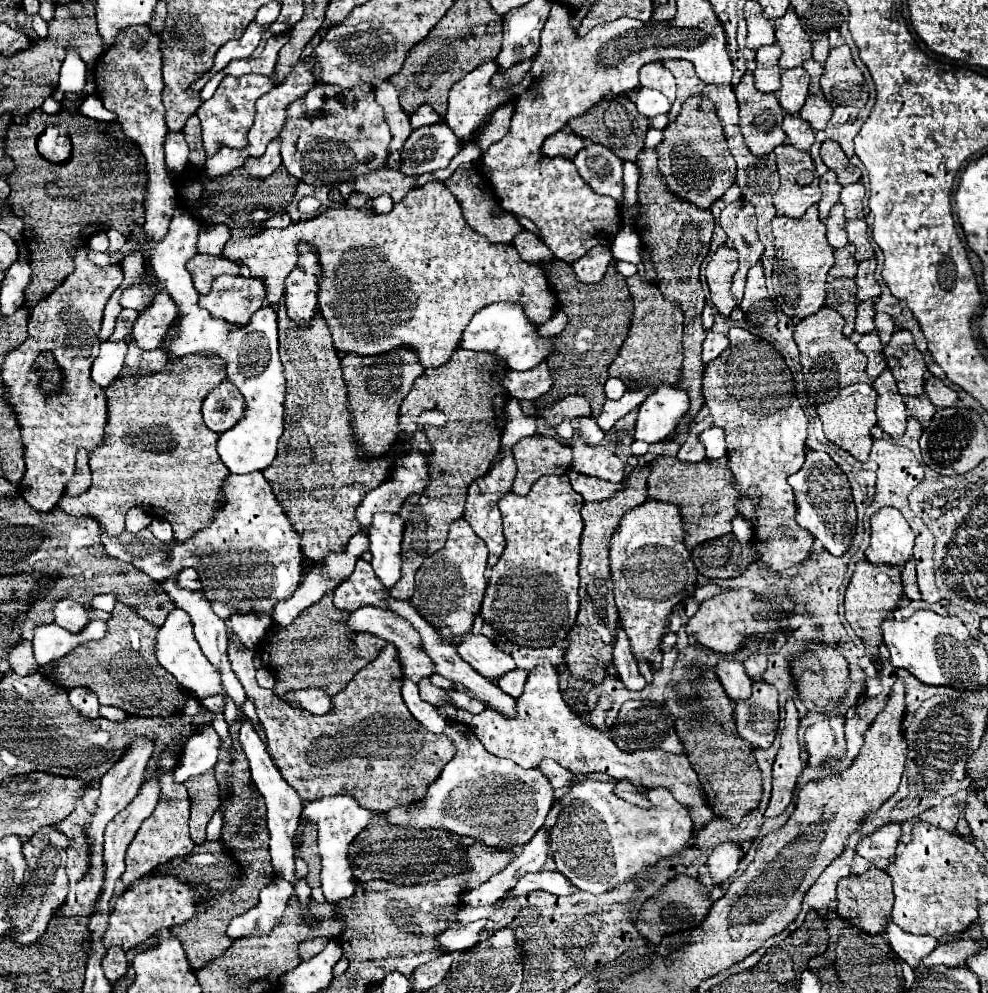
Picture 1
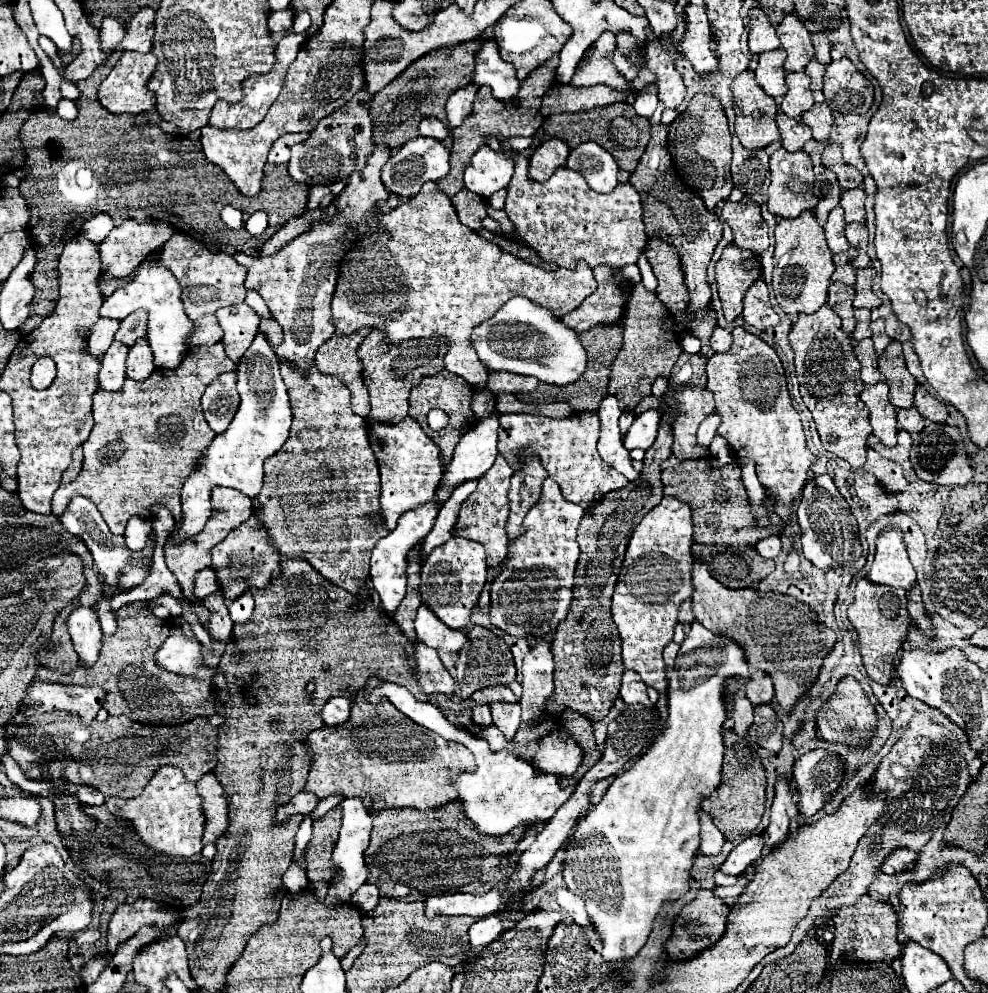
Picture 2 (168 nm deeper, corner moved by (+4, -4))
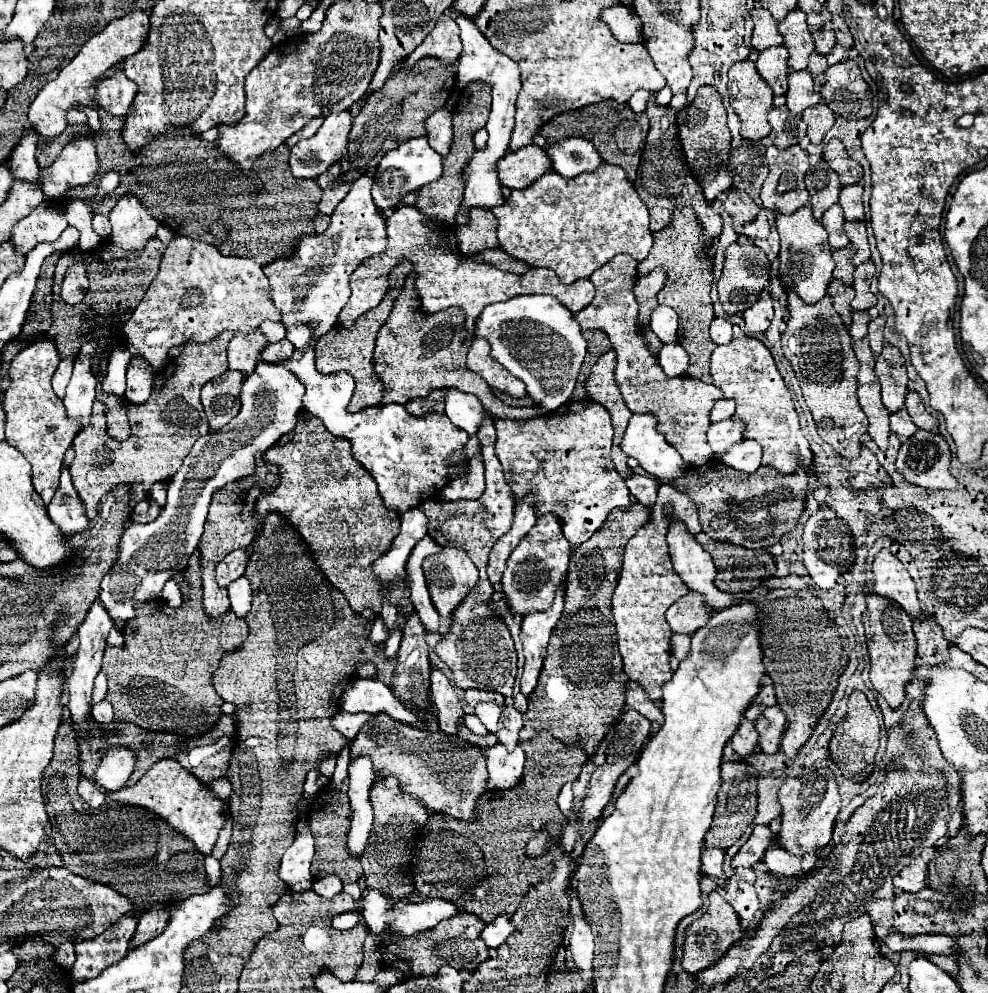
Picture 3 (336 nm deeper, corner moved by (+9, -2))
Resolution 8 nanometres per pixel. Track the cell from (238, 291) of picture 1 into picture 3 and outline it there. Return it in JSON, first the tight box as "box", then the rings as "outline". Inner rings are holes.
{"box":[228,330,268,374],"outline":[[[256,330],[254,334],[234,334],[228,346],[228,362],[232,370],[240,370],[242,374],[252,374],[256,364],[260,362],[262,350],[268,346],[266,336]]]}

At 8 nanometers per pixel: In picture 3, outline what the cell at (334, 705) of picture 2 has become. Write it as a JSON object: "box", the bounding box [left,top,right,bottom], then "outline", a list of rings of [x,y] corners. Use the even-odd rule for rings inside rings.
{"box":[332,710,368,742],"outline":[[[340,710],[334,720],[332,720],[332,726],[336,726],[338,732],[342,732],[350,742],[356,738],[356,734],[360,732],[360,728],[364,724],[368,724],[368,714],[348,714],[344,710]]]}

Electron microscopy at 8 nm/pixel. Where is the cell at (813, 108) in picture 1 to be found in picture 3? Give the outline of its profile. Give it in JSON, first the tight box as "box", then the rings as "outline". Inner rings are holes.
{"box":[802,102,836,144],"outline":[[[820,102],[820,104],[816,104],[816,106],[808,108],[808,110],[804,110],[802,118],[808,124],[808,138],[810,138],[812,144],[820,144],[822,138],[826,136],[826,132],[836,122],[834,112],[824,102]]]}

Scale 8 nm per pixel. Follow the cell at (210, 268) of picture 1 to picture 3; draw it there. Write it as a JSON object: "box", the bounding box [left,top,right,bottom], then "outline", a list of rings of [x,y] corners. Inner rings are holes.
{"box":[124,236,280,370],"outline":[[[176,236],[166,246],[156,280],[126,322],[124,336],[132,356],[142,356],[160,370],[172,346],[188,340],[208,342],[226,330],[246,334],[260,328],[264,320],[280,322],[280,310],[268,294],[268,278],[254,260],[222,256],[214,244]]]}

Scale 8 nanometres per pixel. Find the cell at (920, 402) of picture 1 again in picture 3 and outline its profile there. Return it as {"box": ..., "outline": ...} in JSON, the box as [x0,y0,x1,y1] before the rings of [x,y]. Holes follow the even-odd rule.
{"box":[890,410,918,438],"outline":[[[900,410],[900,412],[890,414],[890,430],[892,430],[892,434],[896,434],[900,438],[910,438],[918,428],[910,420],[908,412],[906,410]]]}

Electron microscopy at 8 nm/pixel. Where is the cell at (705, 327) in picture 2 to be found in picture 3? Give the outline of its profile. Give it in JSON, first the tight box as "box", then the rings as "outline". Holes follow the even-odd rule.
{"box":[638,208,716,382],"outline":[[[674,208],[674,216],[670,220],[670,224],[666,228],[662,228],[660,232],[654,232],[654,246],[648,254],[646,260],[642,260],[638,264],[638,274],[646,276],[648,272],[656,270],[656,268],[664,268],[668,272],[668,282],[666,286],[658,292],[658,302],[666,304],[670,308],[674,308],[680,316],[680,328],[678,328],[678,342],[688,350],[690,354],[690,366],[688,366],[688,376],[690,378],[698,378],[702,382],[712,382],[710,376],[710,356],[716,348],[716,344],[710,338],[710,322],[714,318],[714,310],[710,310],[708,306],[712,306],[712,298],[710,298],[710,286],[712,286],[712,260],[710,260],[710,244],[704,240],[702,236],[702,226],[696,218],[696,212],[692,208]]]}

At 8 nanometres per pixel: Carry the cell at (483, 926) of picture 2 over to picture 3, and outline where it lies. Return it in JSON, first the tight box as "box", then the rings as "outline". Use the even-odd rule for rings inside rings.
{"box":[482,914,514,948],"outline":[[[502,914],[494,922],[486,924],[486,928],[482,930],[482,940],[486,940],[490,948],[500,948],[508,940],[508,936],[512,936],[512,932],[514,932],[514,926],[510,922],[510,916]]]}

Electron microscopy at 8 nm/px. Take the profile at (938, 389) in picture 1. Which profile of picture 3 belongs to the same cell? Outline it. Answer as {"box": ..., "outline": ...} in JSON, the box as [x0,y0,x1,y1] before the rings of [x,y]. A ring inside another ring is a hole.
{"box":[906,392,938,432],"outline":[[[908,392],[906,396],[906,412],[910,414],[912,422],[920,428],[920,430],[928,430],[928,432],[934,432],[938,428],[938,418],[928,414],[924,404],[920,402],[920,396],[916,392]]]}

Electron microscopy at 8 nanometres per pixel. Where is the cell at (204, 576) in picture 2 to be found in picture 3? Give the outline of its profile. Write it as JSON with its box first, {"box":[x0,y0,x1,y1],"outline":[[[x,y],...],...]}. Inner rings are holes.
{"box":[216,550,248,588],"outline":[[[234,550],[234,554],[228,554],[218,566],[216,566],[216,582],[226,588],[232,580],[244,576],[244,570],[248,566],[246,550]]]}

